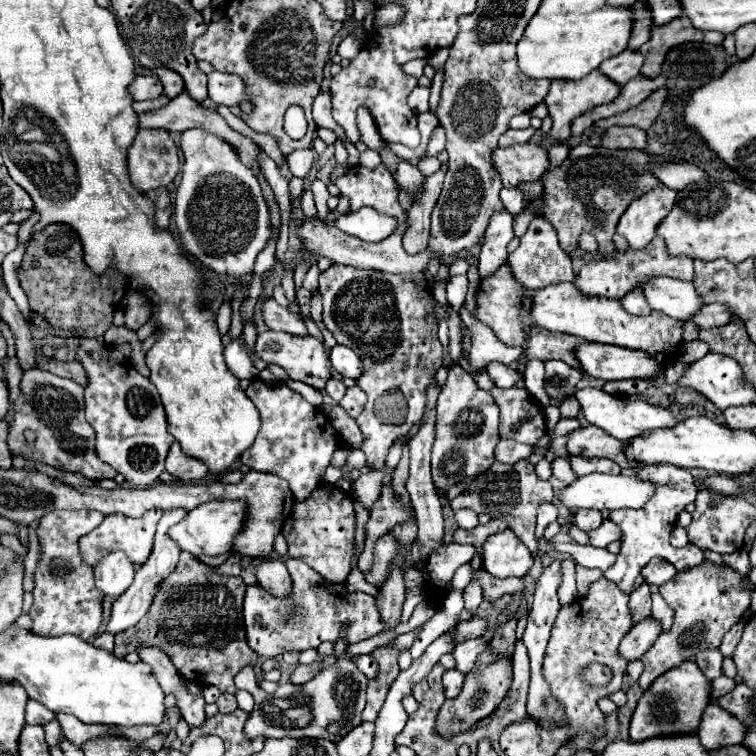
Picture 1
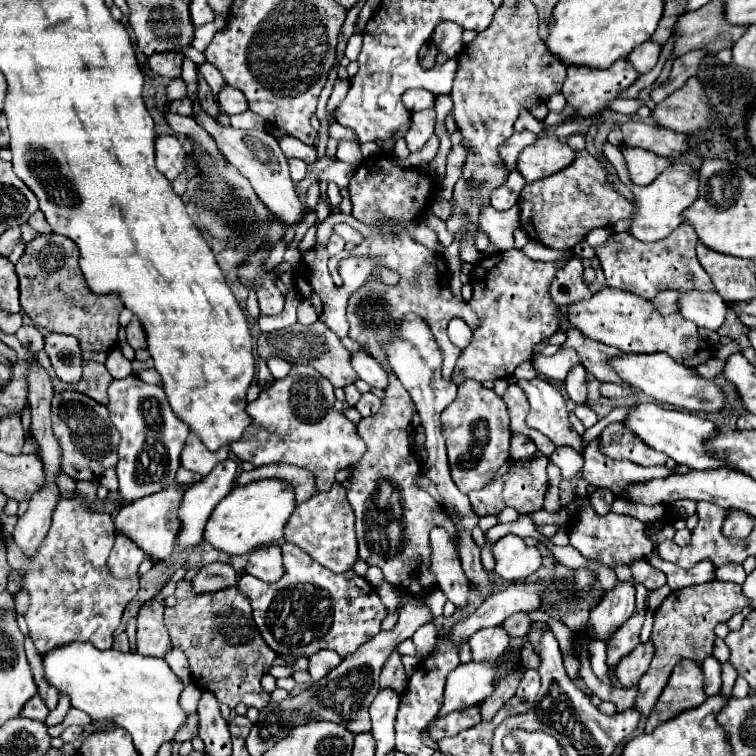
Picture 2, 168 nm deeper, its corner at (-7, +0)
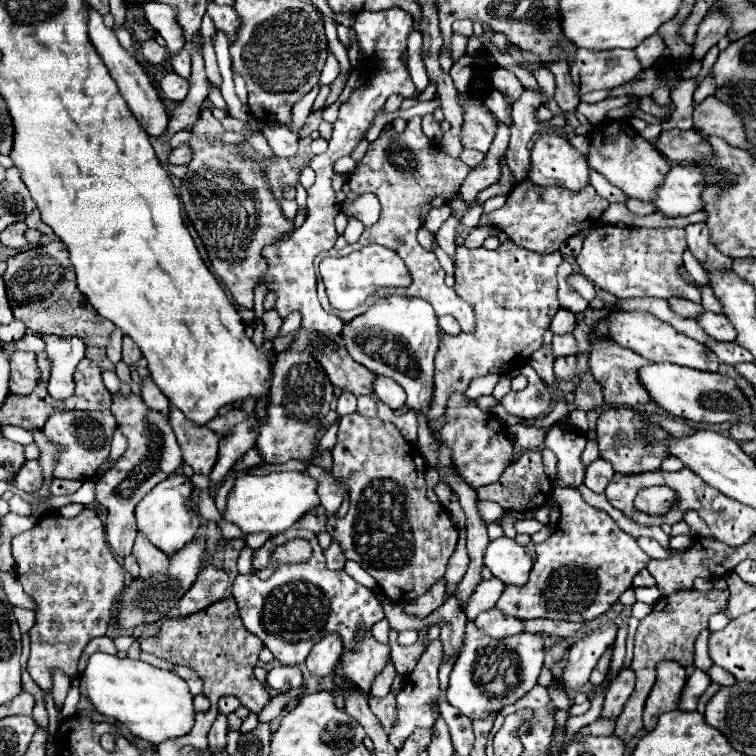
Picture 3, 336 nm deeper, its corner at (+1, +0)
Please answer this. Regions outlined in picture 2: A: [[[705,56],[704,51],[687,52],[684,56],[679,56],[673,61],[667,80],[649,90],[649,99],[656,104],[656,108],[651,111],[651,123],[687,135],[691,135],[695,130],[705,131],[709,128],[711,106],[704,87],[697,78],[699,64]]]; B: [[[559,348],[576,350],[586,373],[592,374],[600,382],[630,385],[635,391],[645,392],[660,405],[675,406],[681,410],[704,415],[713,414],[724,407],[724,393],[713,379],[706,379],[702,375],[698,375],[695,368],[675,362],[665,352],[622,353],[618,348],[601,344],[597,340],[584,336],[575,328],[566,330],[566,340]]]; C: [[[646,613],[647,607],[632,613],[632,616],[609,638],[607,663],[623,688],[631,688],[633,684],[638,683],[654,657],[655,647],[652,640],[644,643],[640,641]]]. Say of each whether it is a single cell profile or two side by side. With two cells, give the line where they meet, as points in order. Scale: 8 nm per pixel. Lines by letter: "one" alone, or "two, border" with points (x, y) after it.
A: two, border (696, 75), (692, 75), (656, 104)
B: two, border (623, 353), (611, 356), (607, 363), (625, 384)
C: two, border (641, 643), (638, 643), (619, 660), (614, 671)

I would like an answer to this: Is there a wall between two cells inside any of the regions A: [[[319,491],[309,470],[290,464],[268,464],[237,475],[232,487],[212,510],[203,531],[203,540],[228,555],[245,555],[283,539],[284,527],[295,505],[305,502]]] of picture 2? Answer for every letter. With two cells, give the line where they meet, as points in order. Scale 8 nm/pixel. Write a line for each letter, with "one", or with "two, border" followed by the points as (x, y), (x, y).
A: two, border (235, 485), (244, 485), (257, 479), (279, 478), (291, 487), (295, 504)

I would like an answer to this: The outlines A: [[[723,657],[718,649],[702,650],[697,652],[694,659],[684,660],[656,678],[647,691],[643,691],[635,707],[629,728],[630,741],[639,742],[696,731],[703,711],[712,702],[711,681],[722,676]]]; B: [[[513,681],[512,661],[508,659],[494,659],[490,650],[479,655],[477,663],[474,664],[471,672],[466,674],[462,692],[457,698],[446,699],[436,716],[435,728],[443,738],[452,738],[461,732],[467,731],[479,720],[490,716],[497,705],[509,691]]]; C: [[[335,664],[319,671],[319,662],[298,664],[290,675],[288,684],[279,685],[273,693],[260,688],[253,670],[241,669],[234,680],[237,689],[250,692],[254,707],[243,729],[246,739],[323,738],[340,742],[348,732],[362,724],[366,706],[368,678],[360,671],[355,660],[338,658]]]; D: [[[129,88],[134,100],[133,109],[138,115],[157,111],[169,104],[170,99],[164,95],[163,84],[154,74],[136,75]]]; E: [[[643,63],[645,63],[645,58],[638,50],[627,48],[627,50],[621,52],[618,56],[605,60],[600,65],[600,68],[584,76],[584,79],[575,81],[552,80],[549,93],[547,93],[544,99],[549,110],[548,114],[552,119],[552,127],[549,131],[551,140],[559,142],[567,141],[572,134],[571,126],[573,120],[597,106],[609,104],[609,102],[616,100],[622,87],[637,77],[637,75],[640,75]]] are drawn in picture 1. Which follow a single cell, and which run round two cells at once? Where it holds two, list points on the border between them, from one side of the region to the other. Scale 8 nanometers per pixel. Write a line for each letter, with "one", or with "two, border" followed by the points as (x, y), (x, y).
A: two, border (694, 659), (693, 661), (710, 681)
B: one
C: two, border (319, 671), (304, 683), (292, 683), (290, 680)
D: two, border (163, 95), (148, 99), (134, 101)
E: two, border (598, 68), (609, 78), (621, 87)

